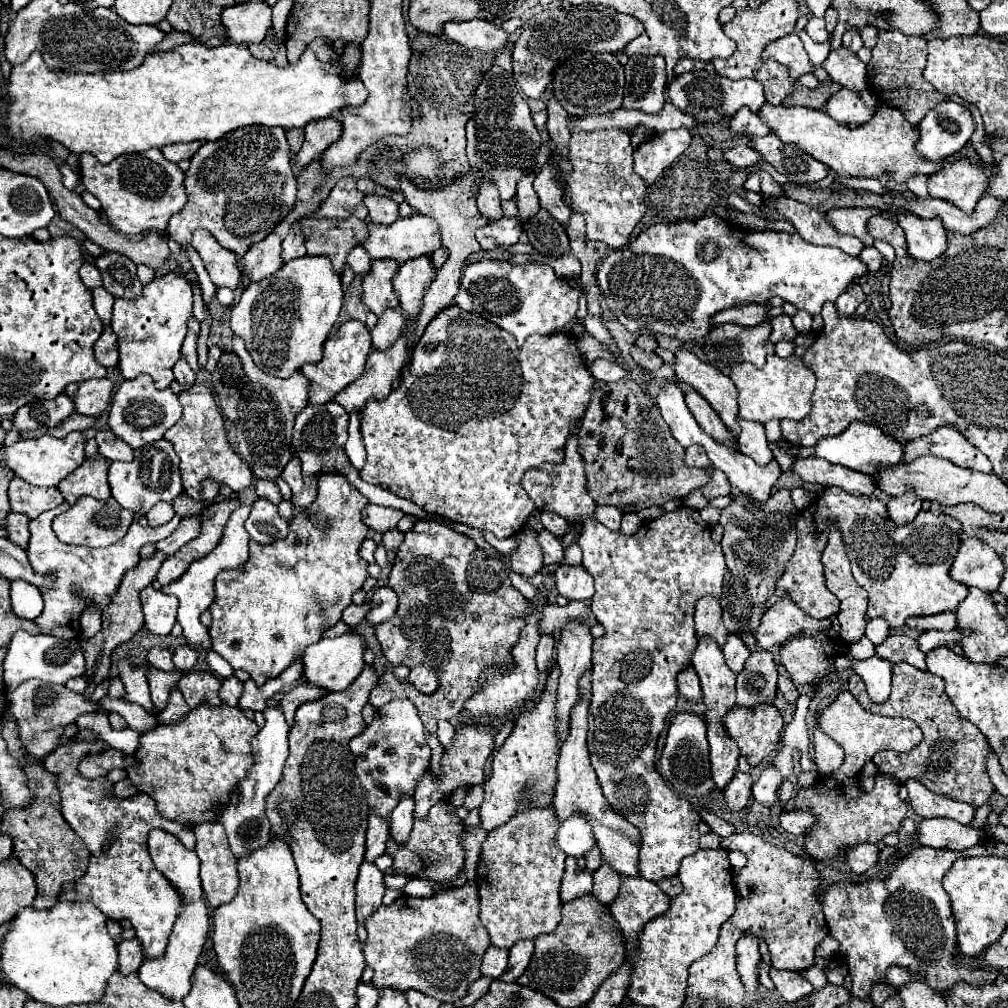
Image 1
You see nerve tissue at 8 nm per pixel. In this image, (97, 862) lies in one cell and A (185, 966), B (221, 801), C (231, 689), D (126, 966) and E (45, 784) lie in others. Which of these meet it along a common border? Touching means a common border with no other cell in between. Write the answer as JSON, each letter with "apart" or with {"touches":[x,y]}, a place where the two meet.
{"A":{"touches":[167,880]},"B":{"touches":[161,813]},"C":"apart","D":{"touches":[141,947]},"E":{"touches":[66,820]}}

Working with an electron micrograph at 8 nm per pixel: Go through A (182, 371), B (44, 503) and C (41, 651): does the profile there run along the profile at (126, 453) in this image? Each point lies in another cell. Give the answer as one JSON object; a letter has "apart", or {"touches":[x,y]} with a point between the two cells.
{"A":"apart","B":"apart","C":"apart"}

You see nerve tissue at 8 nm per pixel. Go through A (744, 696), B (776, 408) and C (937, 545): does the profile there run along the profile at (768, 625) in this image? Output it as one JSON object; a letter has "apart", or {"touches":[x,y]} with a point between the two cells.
{"A":{"touches":[763,649]},"B":"apart","C":{"touches":[799,608]}}

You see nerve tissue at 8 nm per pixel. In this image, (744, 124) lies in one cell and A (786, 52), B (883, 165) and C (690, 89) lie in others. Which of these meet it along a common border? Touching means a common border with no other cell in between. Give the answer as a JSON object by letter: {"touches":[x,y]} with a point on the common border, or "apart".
{"A":"apart","B":{"touches":[763,120]},"C":{"touches":[748,107]}}

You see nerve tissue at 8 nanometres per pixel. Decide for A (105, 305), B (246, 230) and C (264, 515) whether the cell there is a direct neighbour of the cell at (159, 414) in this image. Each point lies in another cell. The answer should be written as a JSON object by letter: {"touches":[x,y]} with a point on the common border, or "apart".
{"A":"apart","B":"apart","C":"apart"}

